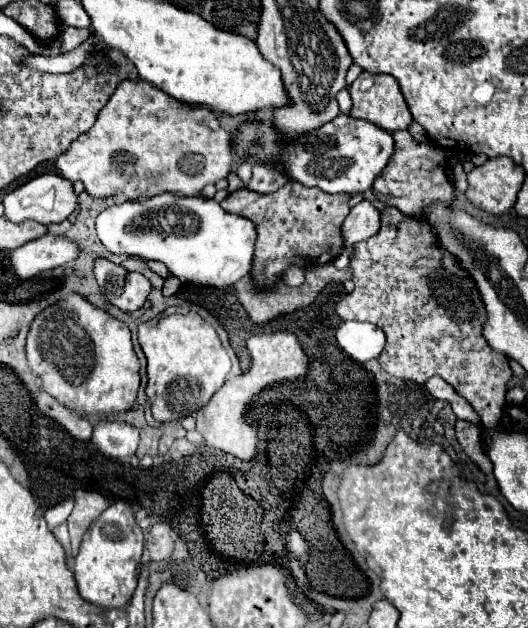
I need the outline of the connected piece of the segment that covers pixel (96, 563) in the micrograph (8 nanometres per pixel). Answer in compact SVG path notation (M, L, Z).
M116 502L88 528L78 556L74 558L74 578L84 600L98 608L126 608L138 584L142 556L142 530L134 520L130 504Z

